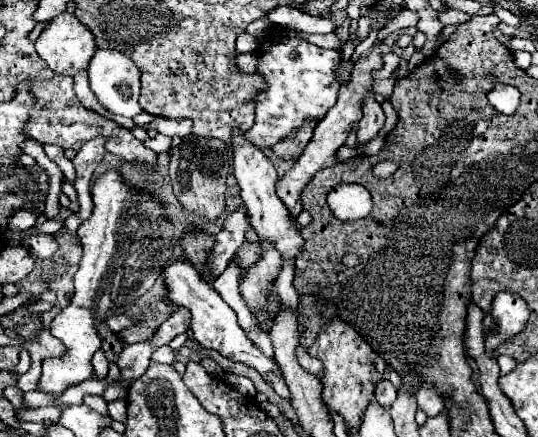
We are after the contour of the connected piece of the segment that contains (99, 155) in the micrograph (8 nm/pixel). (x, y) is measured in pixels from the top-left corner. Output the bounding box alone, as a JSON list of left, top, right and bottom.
[73,136,107,220]

